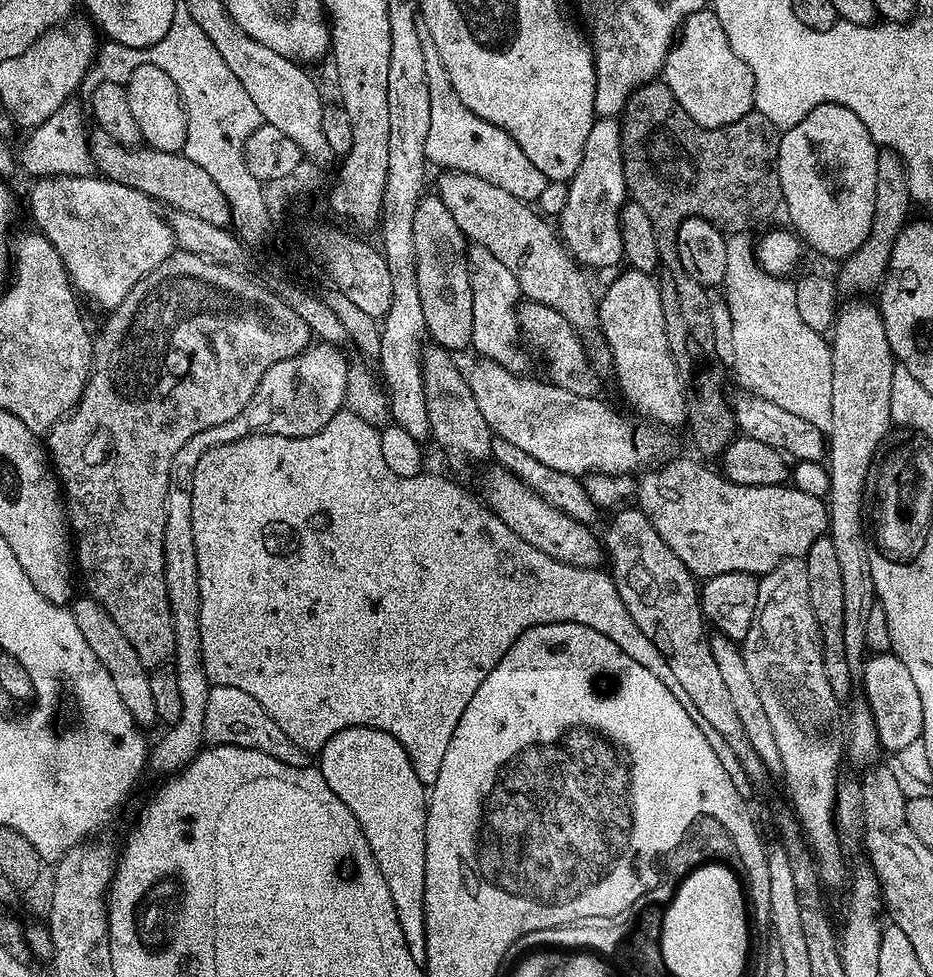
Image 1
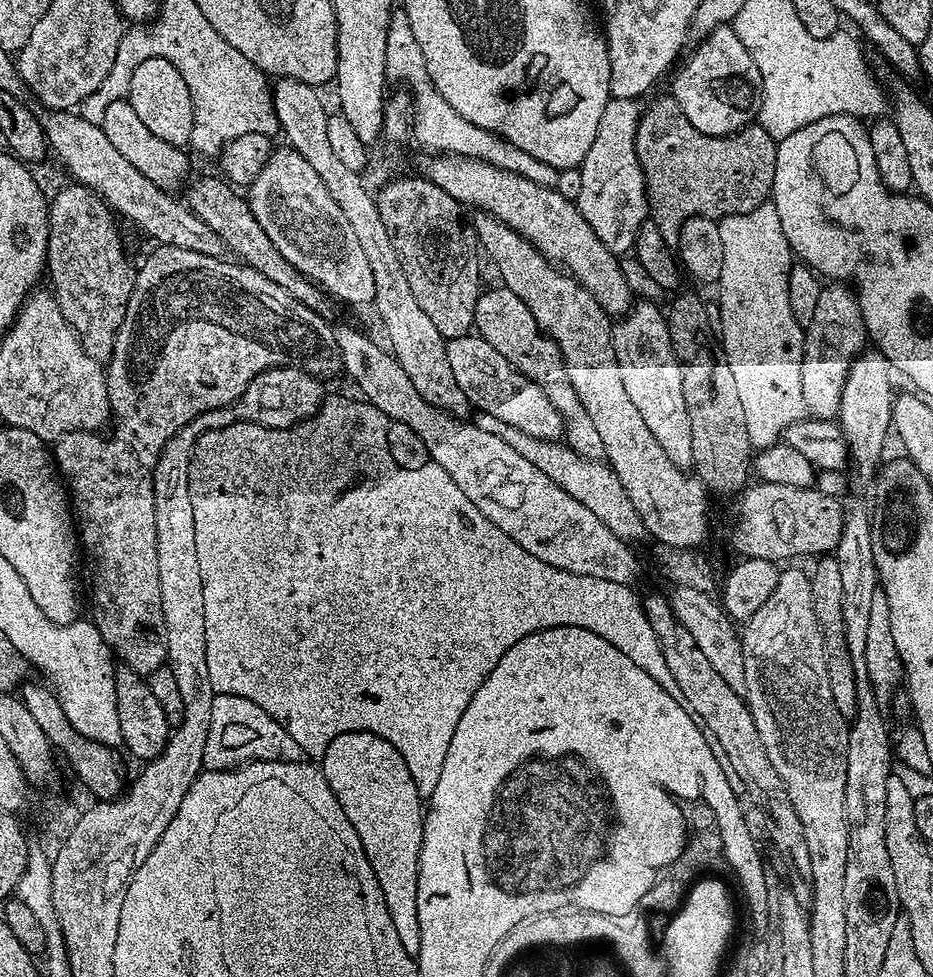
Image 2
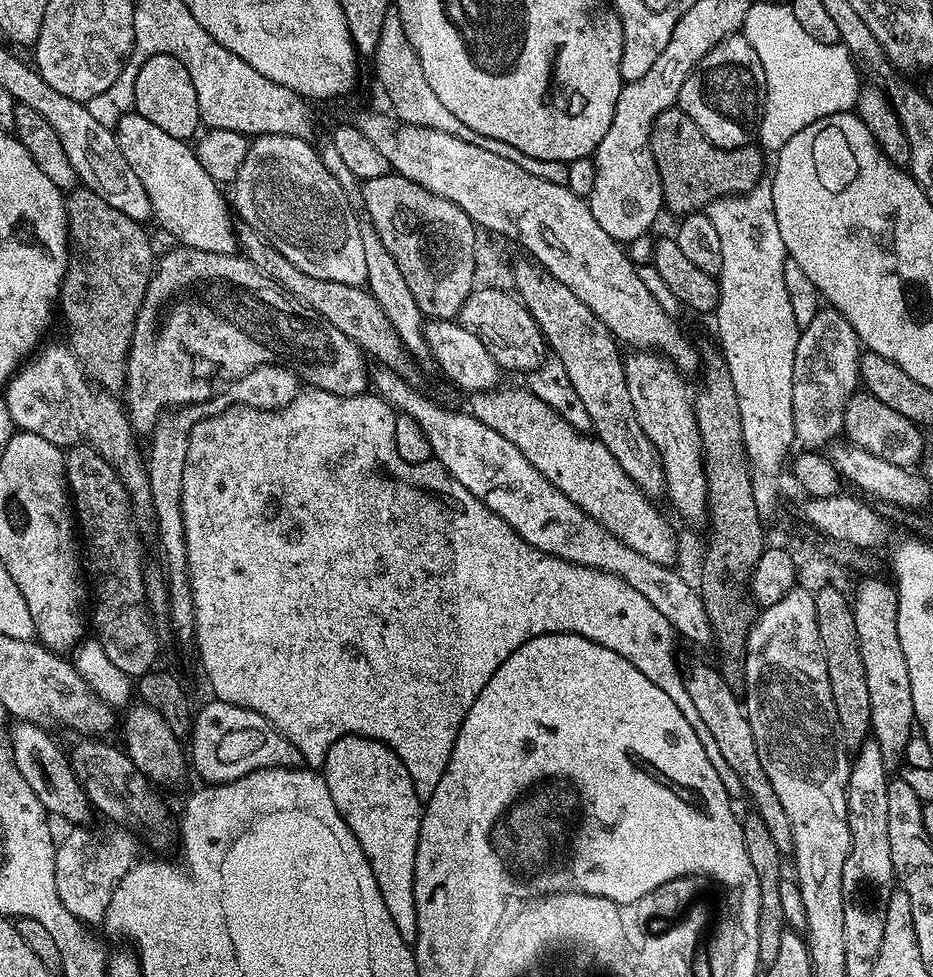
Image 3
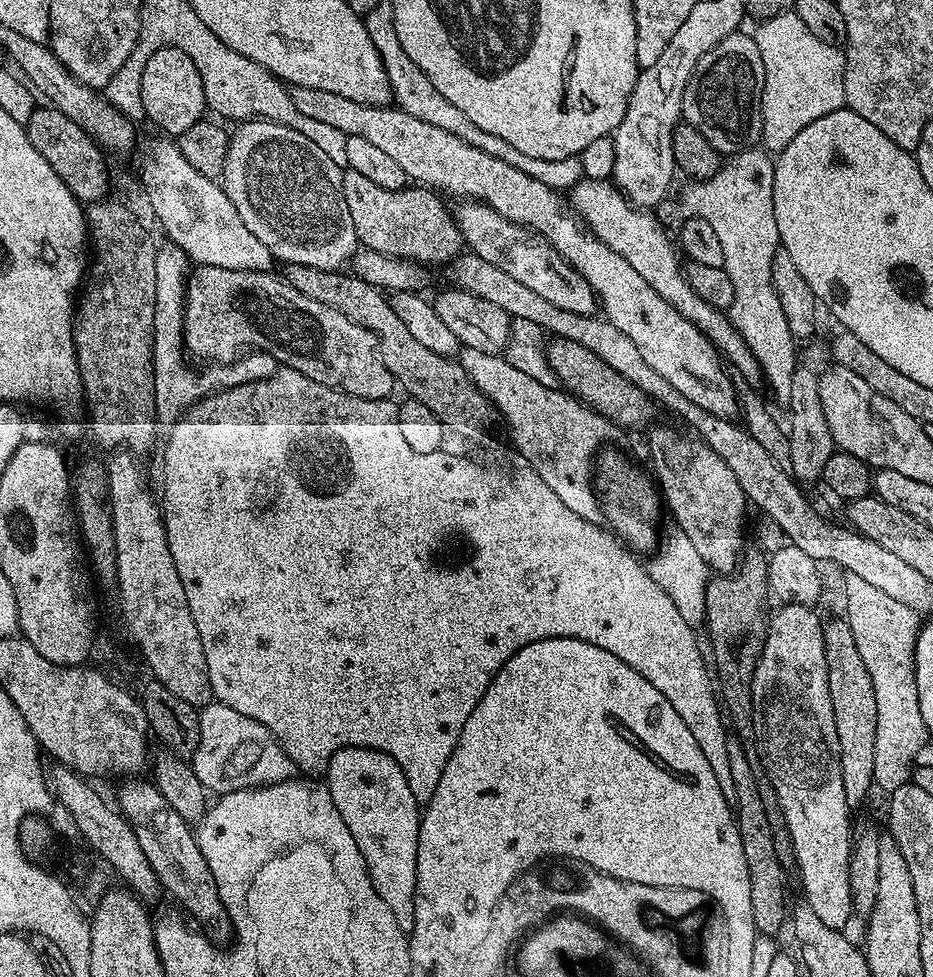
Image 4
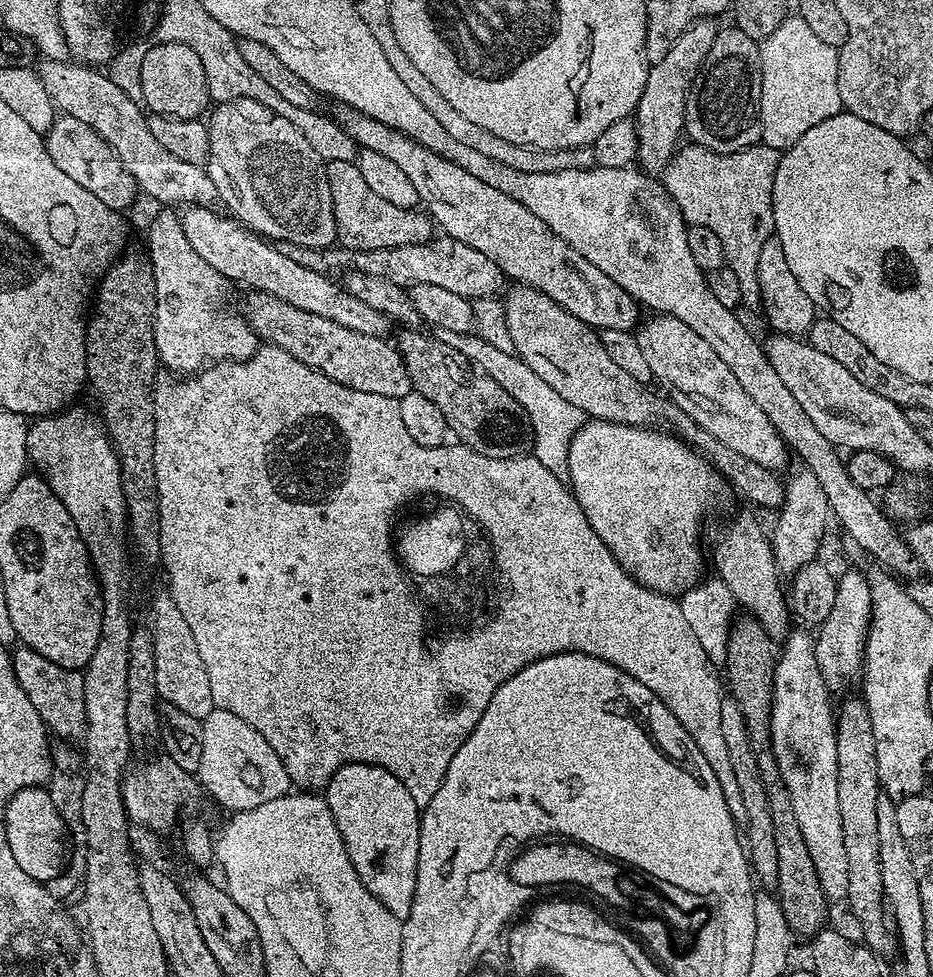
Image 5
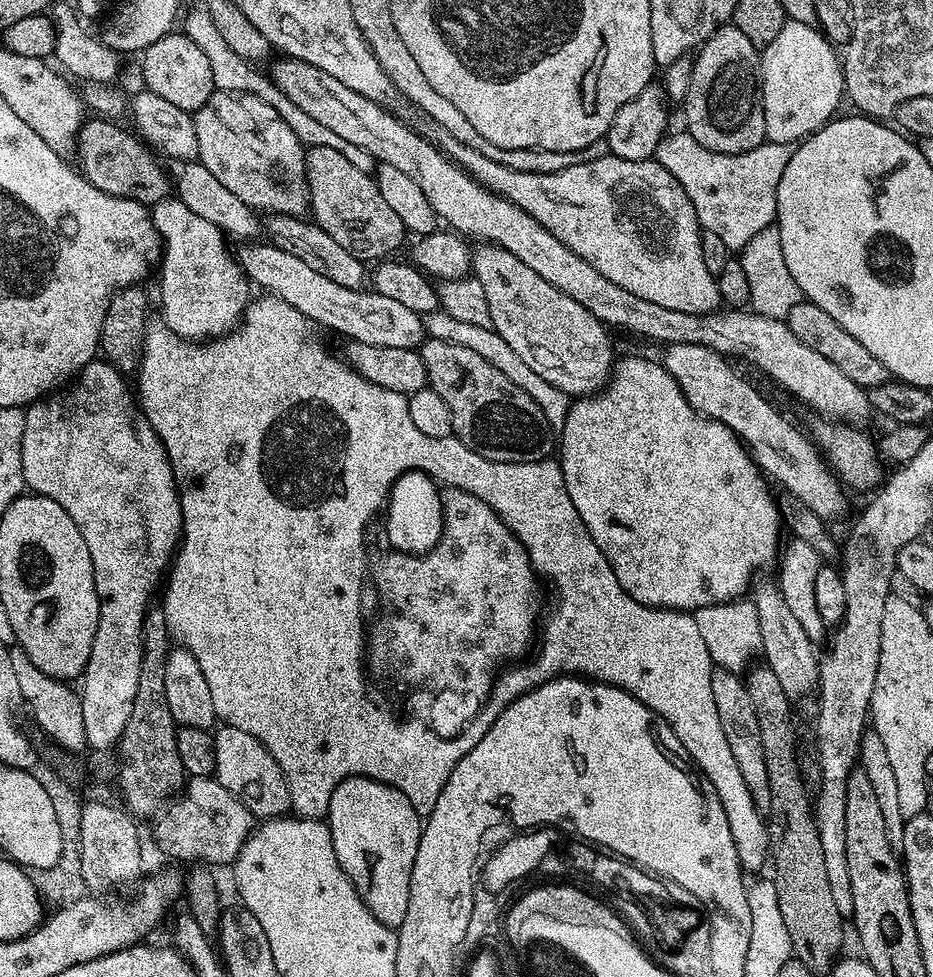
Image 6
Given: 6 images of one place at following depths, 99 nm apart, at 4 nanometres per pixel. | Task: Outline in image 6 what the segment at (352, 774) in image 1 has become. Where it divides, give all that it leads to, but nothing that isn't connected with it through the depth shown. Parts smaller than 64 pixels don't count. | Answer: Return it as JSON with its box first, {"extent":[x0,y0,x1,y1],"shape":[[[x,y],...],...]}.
{"extent":[326,776,422,929],"shape":[[[351,776],[330,794],[330,806],[326,823],[332,835],[334,854],[342,870],[358,890],[362,902],[387,928],[399,929],[402,918],[406,918],[406,906],[410,902],[410,874],[414,870],[414,858],[418,858],[418,842],[422,831],[422,818],[414,810],[410,798],[389,784],[371,780],[369,776]]]}

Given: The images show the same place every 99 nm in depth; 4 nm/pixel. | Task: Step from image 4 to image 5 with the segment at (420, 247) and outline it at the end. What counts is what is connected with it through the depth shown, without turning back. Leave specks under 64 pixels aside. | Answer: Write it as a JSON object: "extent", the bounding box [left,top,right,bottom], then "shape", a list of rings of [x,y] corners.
{"extent":[327,161,434,252],"shape":[[[330,161],[327,166],[336,235],[343,247],[365,252],[407,244],[425,244],[427,240],[433,239],[434,221],[427,211],[419,207],[393,206],[391,202],[384,201],[379,194],[374,194],[374,190],[370,190],[370,185],[362,178],[362,170],[358,170],[354,162]]]}

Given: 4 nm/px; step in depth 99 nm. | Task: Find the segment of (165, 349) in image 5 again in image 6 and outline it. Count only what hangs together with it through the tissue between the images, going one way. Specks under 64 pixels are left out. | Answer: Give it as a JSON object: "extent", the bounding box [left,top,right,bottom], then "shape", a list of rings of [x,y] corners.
{"extent":[150,195,250,342],"shape":[[[175,195],[151,205],[150,211],[162,245],[158,273],[163,327],[193,342],[227,336],[243,320],[250,303],[250,281],[240,269],[239,259],[228,249],[229,241],[214,222],[194,214]]]}

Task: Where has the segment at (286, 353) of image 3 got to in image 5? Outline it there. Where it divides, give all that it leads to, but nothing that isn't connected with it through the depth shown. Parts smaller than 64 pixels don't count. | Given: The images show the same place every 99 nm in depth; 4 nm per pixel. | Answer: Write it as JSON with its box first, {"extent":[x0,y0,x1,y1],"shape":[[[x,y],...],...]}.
{"extent":[242,291,414,401],"shape":[[[249,291],[247,296],[248,301],[245,302],[244,308],[242,307],[242,315],[248,321],[248,325],[256,331],[261,341],[277,344],[282,350],[294,354],[298,362],[326,374],[342,386],[362,390],[362,394],[382,394],[382,398],[394,398],[399,401],[414,390],[410,382],[410,374],[406,374],[406,362],[402,362],[395,343],[389,342],[385,337],[358,334],[358,330],[340,326],[330,318],[322,318],[322,314],[312,314],[300,310],[298,306],[290,306],[290,302],[282,302],[265,292]]]}

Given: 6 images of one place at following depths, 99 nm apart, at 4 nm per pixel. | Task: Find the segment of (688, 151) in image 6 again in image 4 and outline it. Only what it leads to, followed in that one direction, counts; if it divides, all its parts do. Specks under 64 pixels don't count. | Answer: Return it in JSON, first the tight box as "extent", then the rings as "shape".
{"extent":[680,147,798,402],"shape":[[[759,147],[735,153],[729,160],[732,161],[713,176],[688,182],[680,192],[680,208],[685,217],[706,218],[718,233],[723,268],[734,282],[734,302],[726,315],[760,364],[763,383],[772,387],[780,402],[787,402],[798,363],[798,341],[788,324],[774,279],[776,254],[782,248],[778,222],[774,222],[776,166],[773,157]]]}

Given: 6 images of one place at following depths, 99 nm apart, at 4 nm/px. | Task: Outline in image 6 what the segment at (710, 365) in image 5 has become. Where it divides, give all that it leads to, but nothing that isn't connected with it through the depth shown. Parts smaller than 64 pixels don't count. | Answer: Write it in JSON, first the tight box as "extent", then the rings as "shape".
{"extent":[663,344,849,522],"shape":[[[670,344],[663,349],[663,352],[664,369],[680,383],[682,394],[688,399],[690,406],[694,406],[694,410],[701,416],[722,422],[722,426],[729,428],[748,449],[753,462],[759,465],[760,471],[769,481],[777,480],[784,487],[785,493],[798,498],[798,502],[810,506],[810,510],[814,510],[814,514],[818,514],[826,522],[838,519],[847,510],[849,493],[816,444],[805,433],[804,437],[746,377],[739,376],[728,365],[731,363],[725,357],[701,344]]]}

